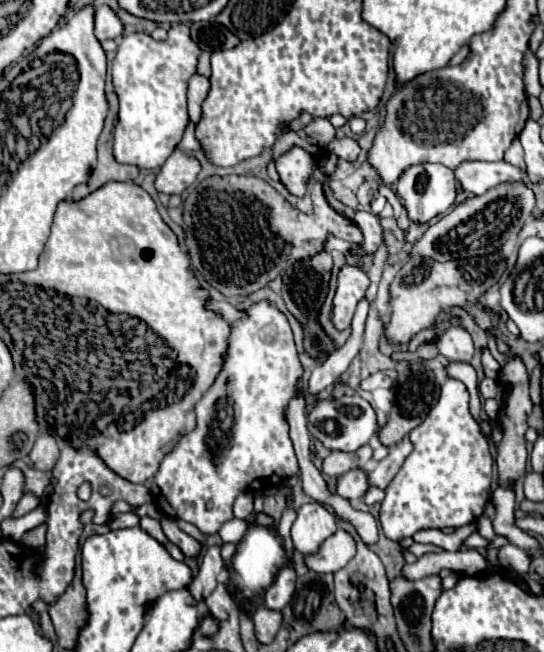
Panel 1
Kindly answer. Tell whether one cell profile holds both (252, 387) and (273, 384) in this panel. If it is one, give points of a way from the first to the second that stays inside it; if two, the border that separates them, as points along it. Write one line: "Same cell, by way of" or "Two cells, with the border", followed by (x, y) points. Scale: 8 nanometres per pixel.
Same cell, by way of (263, 385)

